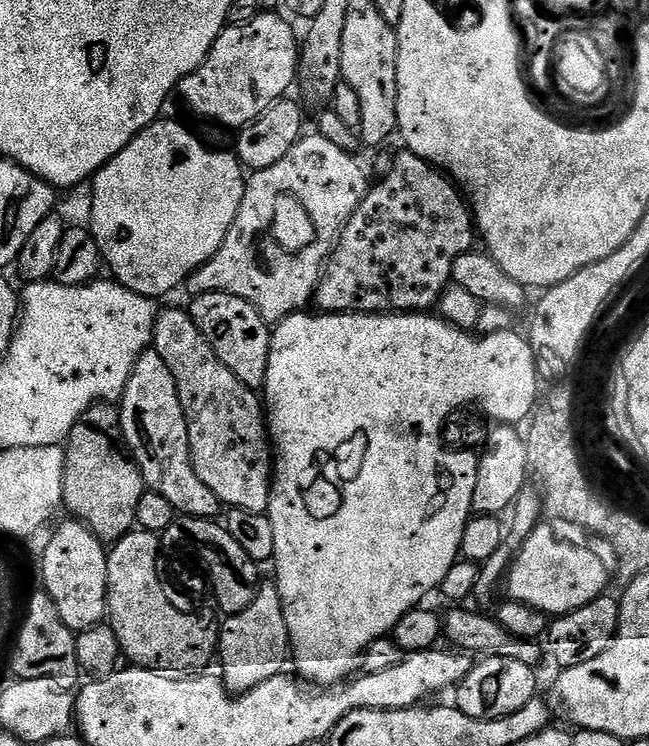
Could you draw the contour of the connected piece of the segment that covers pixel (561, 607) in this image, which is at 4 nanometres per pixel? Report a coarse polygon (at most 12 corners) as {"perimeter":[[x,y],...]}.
{"perimeter":[[538,526],[516,553],[507,595],[549,618],[608,588],[596,552]]}

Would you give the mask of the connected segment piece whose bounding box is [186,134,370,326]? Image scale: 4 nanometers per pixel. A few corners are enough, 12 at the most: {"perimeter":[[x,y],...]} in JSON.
{"perimeter":[[301,135],[186,281],[270,326],[313,303],[370,179]]}

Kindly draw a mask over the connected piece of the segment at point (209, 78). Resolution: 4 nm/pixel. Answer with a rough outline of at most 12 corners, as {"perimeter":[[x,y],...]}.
{"perimeter":[[268,10],[225,27],[180,81],[198,115],[253,124],[298,80],[298,32]]}

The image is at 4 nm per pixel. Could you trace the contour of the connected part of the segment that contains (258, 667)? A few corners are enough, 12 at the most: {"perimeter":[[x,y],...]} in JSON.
{"perimeter":[[264,582],[218,628],[219,675],[249,692],[285,671],[282,598]]}

